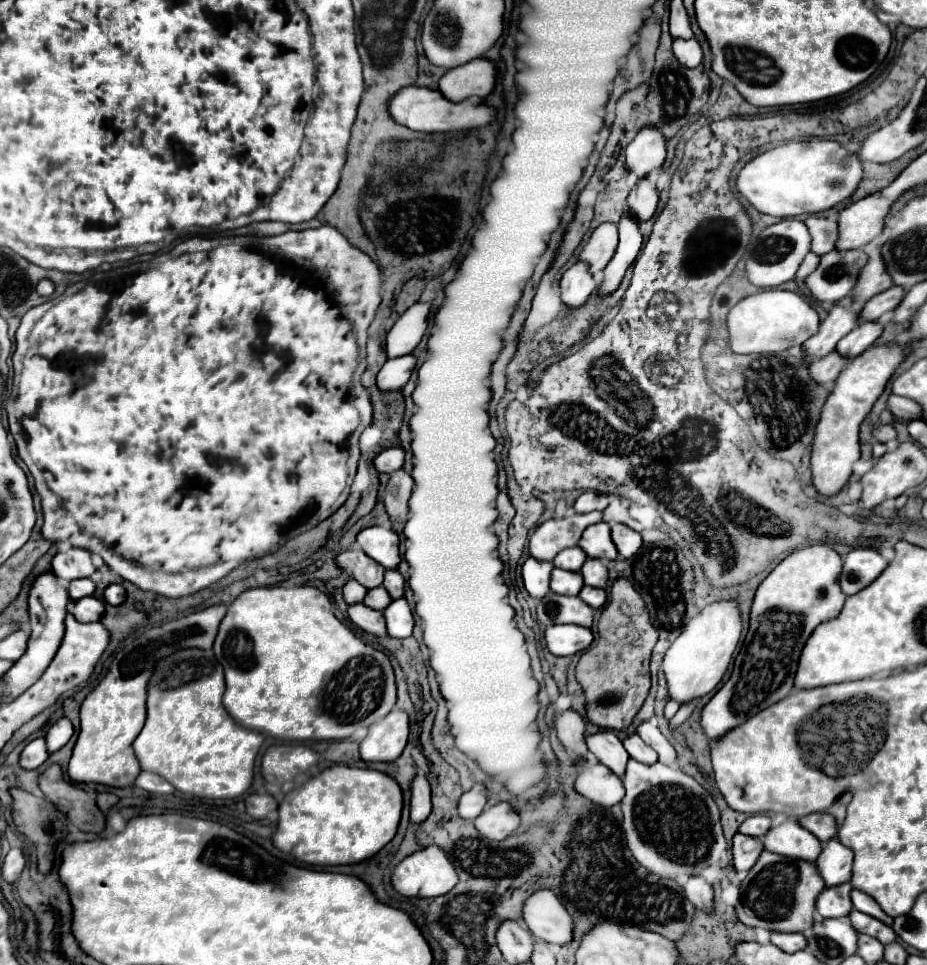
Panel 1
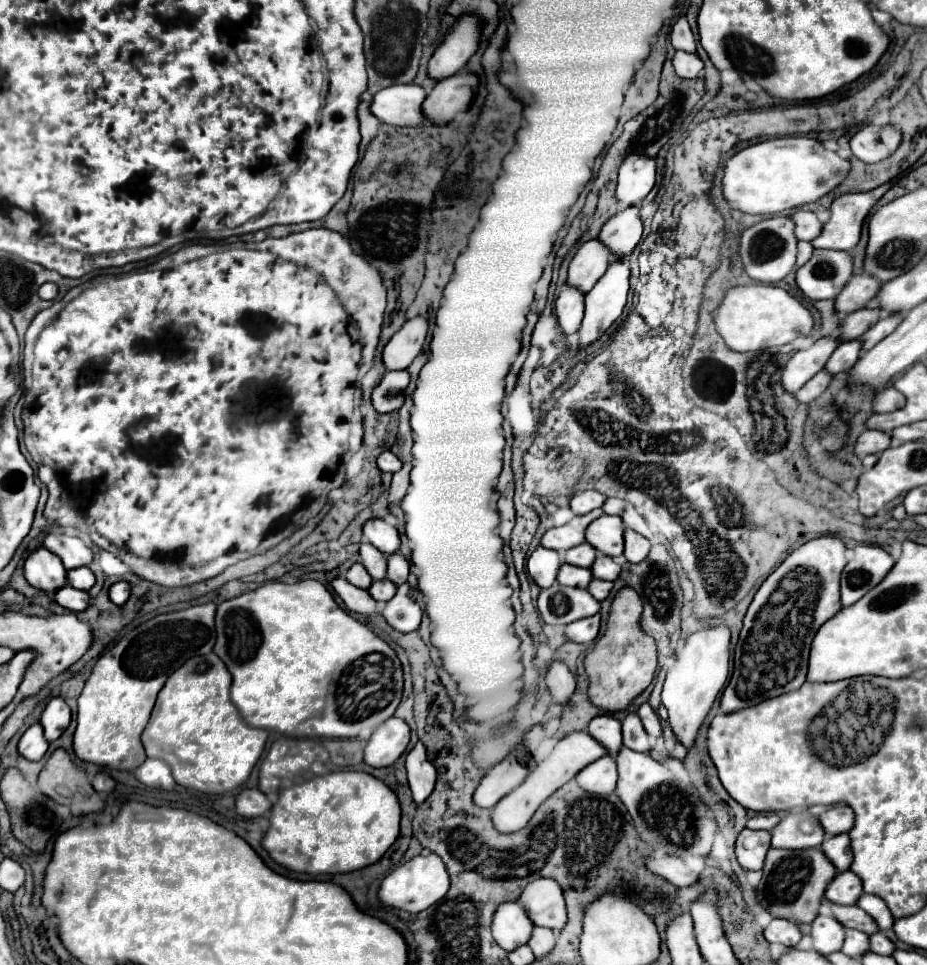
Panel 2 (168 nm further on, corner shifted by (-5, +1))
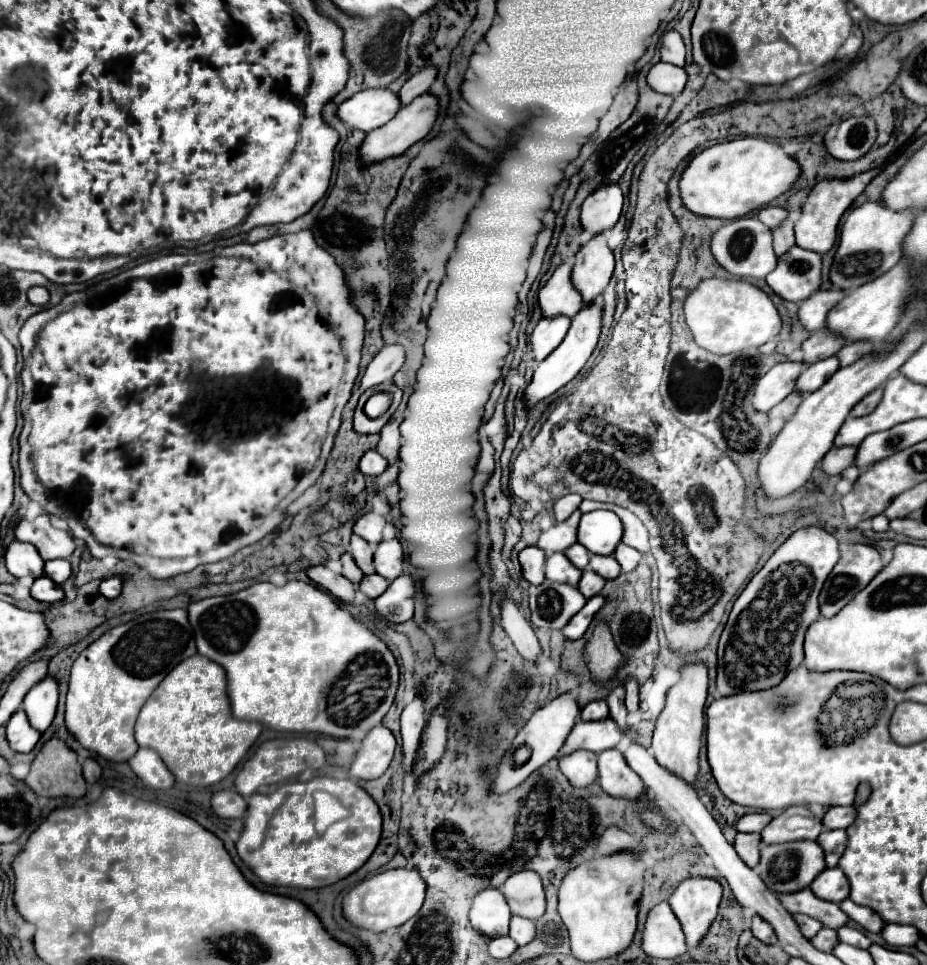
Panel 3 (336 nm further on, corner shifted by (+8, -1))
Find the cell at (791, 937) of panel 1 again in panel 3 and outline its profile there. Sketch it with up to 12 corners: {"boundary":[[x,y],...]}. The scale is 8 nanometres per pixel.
{"boundary":[[760,915],[752,919],[752,933],[762,943],[774,945],[776,933]]}

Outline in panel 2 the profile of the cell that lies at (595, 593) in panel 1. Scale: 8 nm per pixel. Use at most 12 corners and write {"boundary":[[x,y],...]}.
{"boundary":[[593,579],[587,591],[597,601],[609,595],[613,583]]}

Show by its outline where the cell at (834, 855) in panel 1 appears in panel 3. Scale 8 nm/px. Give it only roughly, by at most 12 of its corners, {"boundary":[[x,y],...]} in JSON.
{"boundary":[[824,829],[818,837],[826,865],[836,867],[846,849],[846,829]]}

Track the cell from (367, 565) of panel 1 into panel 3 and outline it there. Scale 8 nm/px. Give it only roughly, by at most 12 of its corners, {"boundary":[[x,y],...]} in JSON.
{"boundary":[[352,535],[350,553],[364,575],[374,573],[374,547]]}

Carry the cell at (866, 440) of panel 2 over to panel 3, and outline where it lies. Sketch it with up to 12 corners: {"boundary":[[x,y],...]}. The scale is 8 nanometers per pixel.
{"boundary":[[832,447],[820,467],[826,475],[840,475],[852,465],[856,447]]}

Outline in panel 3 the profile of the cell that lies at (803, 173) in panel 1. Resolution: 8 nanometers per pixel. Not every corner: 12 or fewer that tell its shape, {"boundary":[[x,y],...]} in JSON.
{"boundary":[[732,139],[694,155],[682,205],[738,219],[796,183],[780,145]]}

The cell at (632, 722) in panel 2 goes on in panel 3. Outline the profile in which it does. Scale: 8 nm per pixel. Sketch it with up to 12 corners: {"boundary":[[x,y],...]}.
{"boundary":[[624,687],[610,689],[606,701],[610,715],[626,729],[628,711]]}

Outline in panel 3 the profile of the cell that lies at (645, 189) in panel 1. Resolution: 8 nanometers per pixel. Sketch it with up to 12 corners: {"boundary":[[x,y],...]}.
{"boundary":[[606,235],[576,255],[572,287],[582,303],[596,303],[614,271]]}

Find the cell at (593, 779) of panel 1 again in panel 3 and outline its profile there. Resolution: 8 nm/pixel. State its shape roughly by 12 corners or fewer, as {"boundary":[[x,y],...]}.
{"boundary":[[596,753],[562,755],[560,771],[574,787],[586,787],[598,777]]}

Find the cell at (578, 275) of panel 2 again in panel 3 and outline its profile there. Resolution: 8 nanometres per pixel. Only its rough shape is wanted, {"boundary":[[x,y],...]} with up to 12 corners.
{"boundary":[[568,263],[538,293],[542,317],[574,317],[582,303]]}

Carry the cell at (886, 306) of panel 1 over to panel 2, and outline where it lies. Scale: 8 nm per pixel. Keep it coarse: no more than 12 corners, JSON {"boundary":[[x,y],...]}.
{"boundary":[[867,305],[845,317],[841,339],[857,339],[877,323],[877,307]]}

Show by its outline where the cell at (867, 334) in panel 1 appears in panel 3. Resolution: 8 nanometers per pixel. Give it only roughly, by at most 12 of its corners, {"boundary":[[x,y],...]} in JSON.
{"boundary":[[836,357],[806,367],[796,391],[820,389],[840,367]]}

